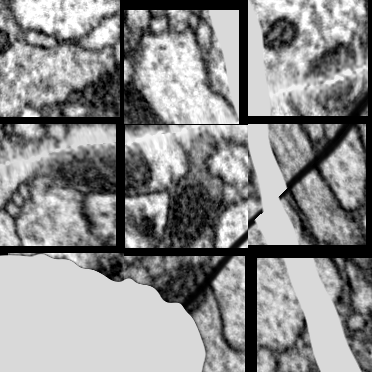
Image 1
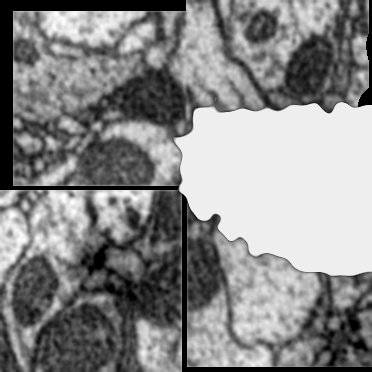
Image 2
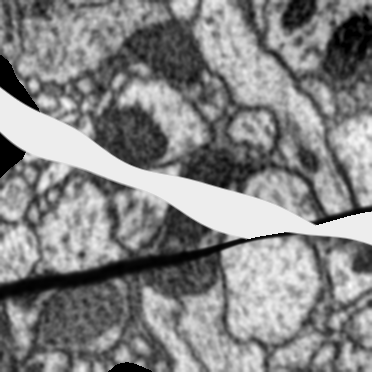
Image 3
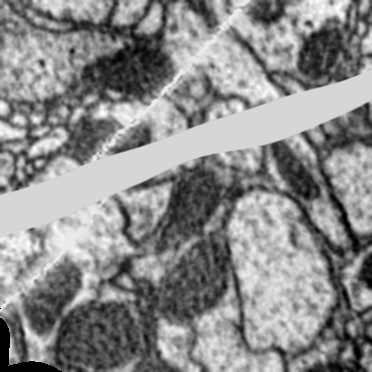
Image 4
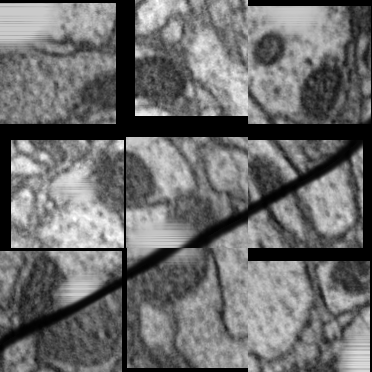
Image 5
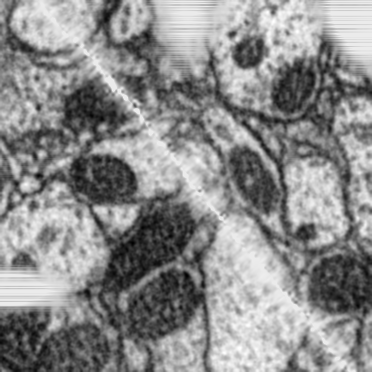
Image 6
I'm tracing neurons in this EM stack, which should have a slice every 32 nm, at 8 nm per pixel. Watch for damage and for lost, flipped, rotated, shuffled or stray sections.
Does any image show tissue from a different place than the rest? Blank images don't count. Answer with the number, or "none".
none

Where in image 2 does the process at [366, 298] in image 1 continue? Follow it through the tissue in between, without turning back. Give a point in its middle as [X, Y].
[349, 284]

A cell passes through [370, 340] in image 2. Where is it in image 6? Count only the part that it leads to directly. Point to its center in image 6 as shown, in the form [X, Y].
[342, 339]

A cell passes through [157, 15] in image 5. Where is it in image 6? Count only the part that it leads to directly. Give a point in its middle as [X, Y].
[133, 18]

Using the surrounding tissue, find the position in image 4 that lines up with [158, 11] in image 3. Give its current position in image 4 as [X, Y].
[118, 42]

